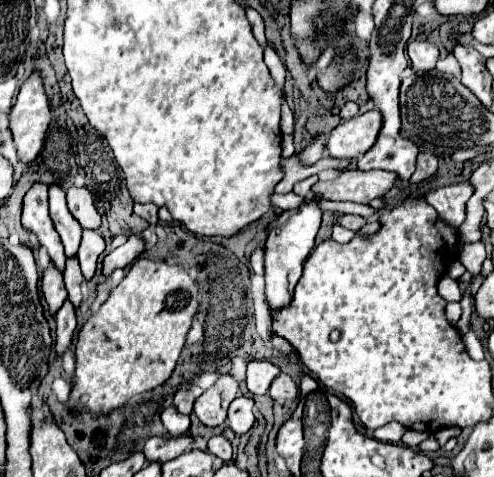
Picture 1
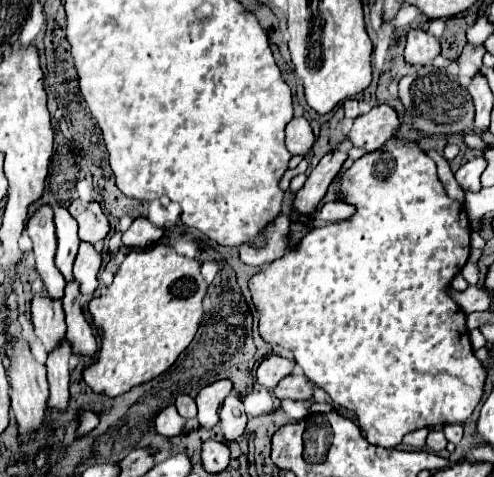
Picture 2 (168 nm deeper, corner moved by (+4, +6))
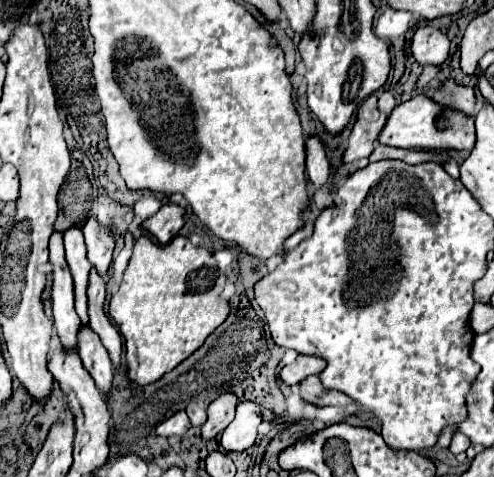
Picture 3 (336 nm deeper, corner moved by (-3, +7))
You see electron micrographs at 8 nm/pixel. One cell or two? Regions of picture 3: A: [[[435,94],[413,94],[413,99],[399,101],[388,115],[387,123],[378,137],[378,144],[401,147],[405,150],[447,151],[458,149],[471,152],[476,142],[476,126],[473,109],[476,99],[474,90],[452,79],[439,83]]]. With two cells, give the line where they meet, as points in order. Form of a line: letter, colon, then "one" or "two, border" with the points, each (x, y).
A: two, border (431, 95), (433, 99), (445, 107), (452, 107), (467, 115), (472, 115)

